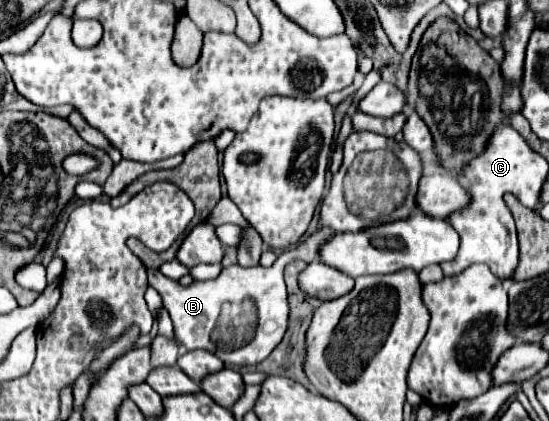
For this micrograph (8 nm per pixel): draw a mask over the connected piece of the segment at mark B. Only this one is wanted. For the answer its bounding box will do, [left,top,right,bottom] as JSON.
[148,228,330,366]

